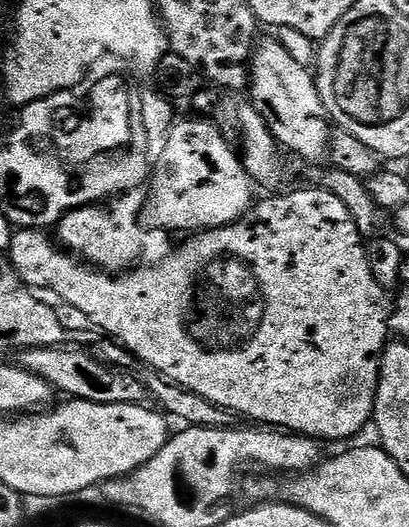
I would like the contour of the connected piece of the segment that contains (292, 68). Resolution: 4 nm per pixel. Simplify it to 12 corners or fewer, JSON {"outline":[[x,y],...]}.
{"outline":[[279,40],[255,48],[252,105],[279,146],[330,153],[315,74]]}

